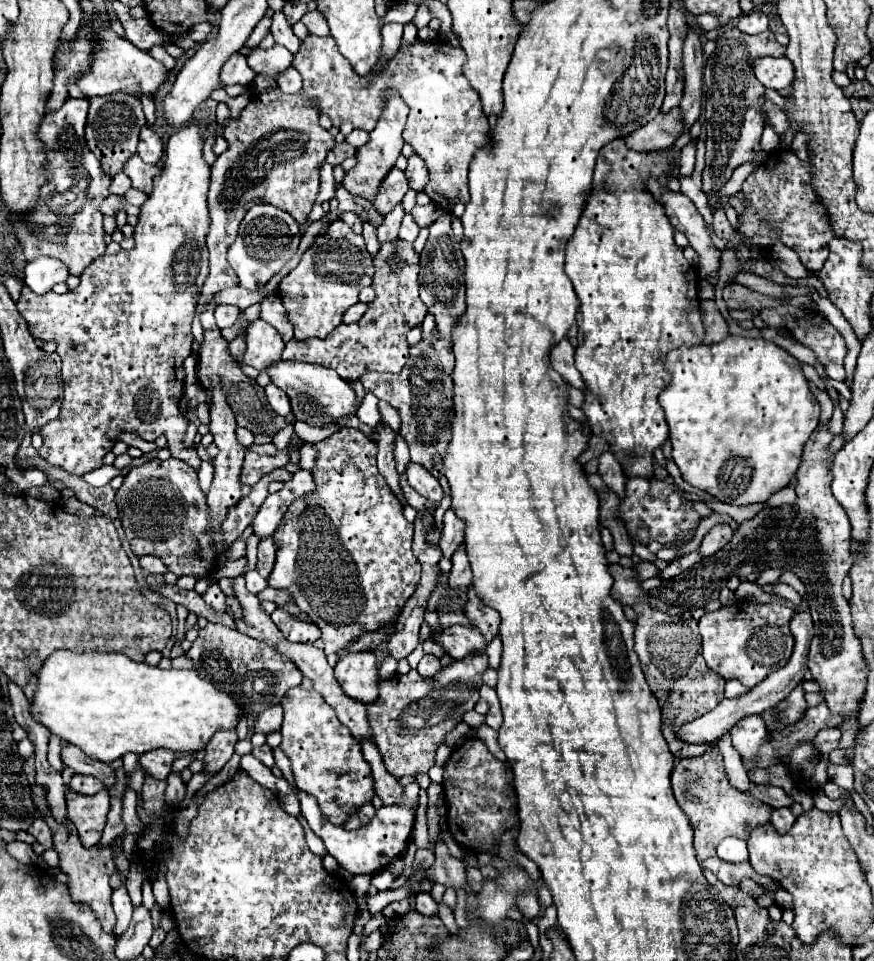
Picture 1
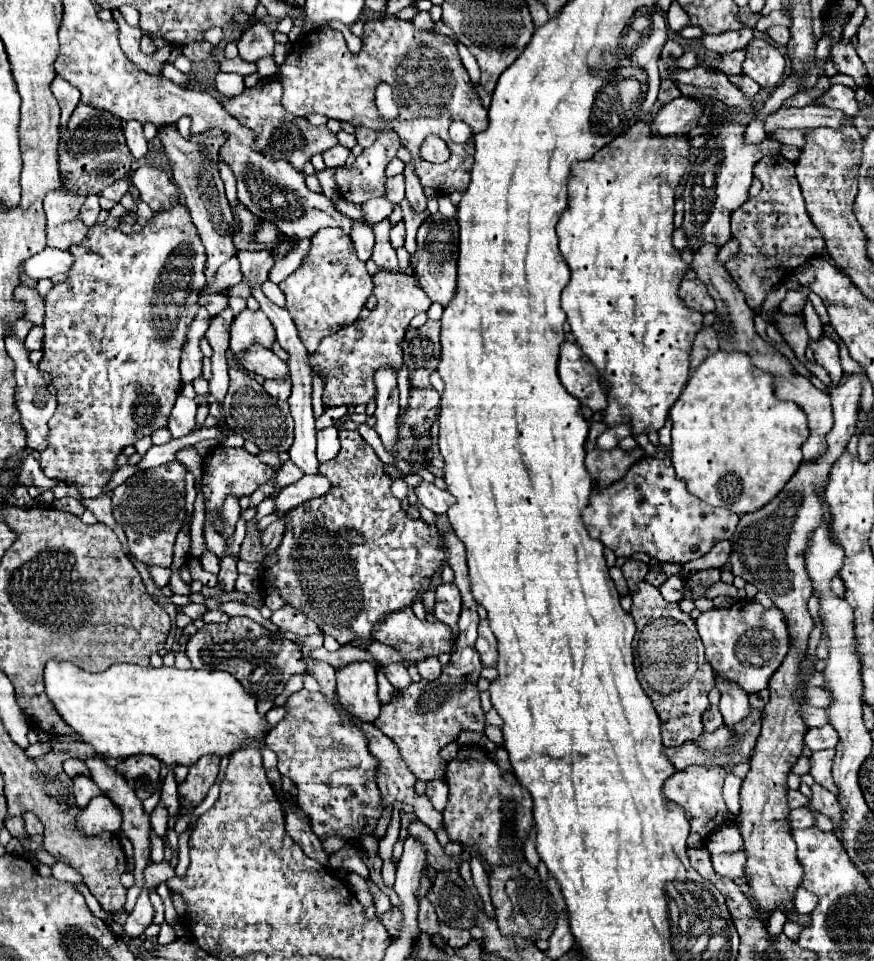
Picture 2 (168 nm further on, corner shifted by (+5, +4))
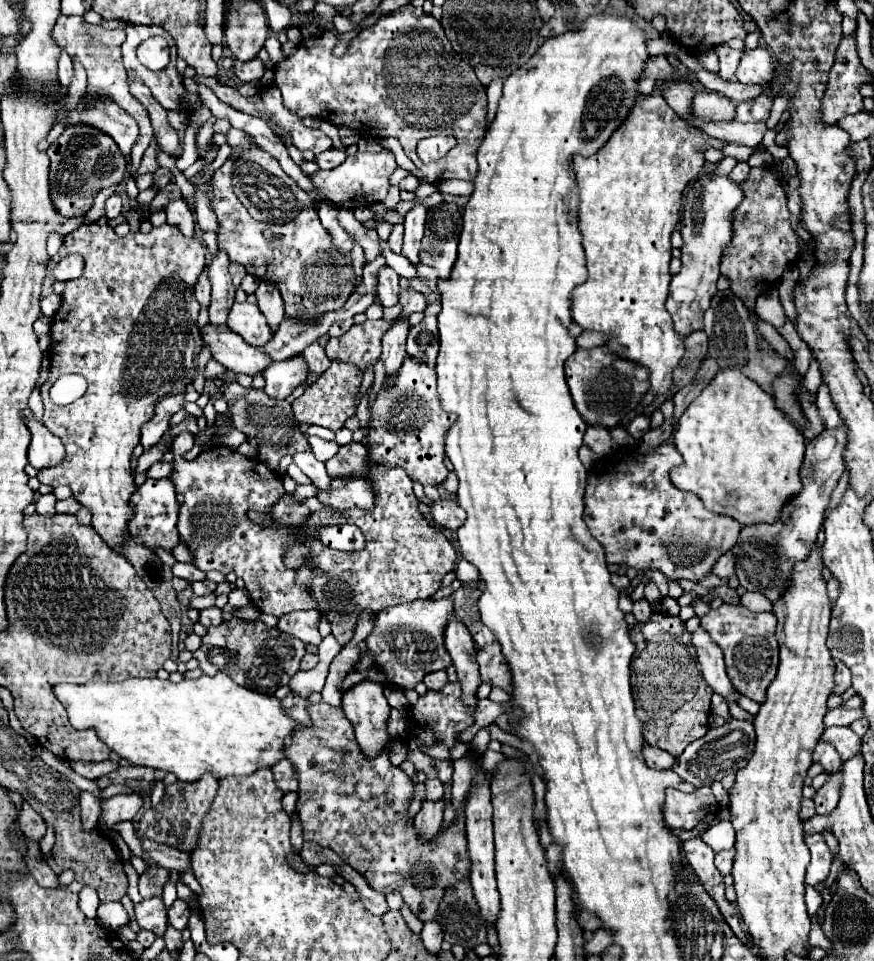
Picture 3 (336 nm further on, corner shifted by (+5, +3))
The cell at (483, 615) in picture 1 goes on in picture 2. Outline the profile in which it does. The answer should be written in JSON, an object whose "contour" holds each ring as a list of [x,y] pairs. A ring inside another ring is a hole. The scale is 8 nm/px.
{"contour":[[[481,620],[479,622],[479,638],[475,644],[483,666],[495,666],[497,664],[497,638],[493,636],[491,628],[489,628],[489,620]]]}

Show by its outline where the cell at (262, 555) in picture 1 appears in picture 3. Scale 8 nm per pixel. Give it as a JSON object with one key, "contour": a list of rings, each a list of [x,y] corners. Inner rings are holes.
{"contour":[[[285,493],[279,499],[279,503],[273,507],[271,519],[281,527],[293,527],[293,525],[301,525],[307,515],[309,515],[309,509],[303,507],[299,501],[293,501],[293,497]]]}

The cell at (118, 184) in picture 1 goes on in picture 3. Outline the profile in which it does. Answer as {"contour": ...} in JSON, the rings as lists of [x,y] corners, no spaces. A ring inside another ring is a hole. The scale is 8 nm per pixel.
{"contour":[[[113,193],[105,203],[105,217],[115,219],[121,213],[121,209],[123,209],[123,199],[119,193]]]}

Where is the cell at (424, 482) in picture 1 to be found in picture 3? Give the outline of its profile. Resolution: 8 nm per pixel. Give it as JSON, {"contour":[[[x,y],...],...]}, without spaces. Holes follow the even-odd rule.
{"contour":[[[439,499],[439,501],[433,501],[429,505],[429,511],[431,511],[431,517],[439,523],[439,525],[445,525],[449,529],[457,529],[461,527],[461,523],[465,521],[465,509],[453,501],[453,499]]]}

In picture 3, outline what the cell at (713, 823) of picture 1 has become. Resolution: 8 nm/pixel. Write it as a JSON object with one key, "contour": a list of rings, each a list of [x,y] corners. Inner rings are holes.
{"contour":[[[699,787],[693,793],[683,793],[677,789],[665,791],[665,823],[671,829],[691,831],[695,825],[703,823],[709,815],[719,811],[719,803],[711,793],[711,787]]]}

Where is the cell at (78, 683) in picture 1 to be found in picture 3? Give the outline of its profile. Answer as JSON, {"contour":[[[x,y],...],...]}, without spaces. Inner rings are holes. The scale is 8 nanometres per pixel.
{"contour":[[[221,671],[213,677],[201,675],[179,683],[171,683],[169,679],[163,681],[159,677],[131,677],[119,683],[59,683],[53,687],[53,693],[67,709],[69,721],[75,729],[93,729],[111,751],[129,763],[171,771],[181,781],[197,781],[205,771],[213,773],[217,779],[223,779],[229,775],[247,775],[259,767],[273,767],[285,757],[281,749],[293,733],[293,727],[297,727],[291,717],[283,715],[279,699],[249,691],[233,683],[231,677]]]}

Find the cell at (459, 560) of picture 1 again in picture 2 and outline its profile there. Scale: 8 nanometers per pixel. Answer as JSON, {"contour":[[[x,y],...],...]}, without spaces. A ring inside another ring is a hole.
{"contour":[[[439,584],[433,614],[437,616],[437,620],[441,620],[443,624],[447,624],[451,628],[453,640],[459,634],[459,630],[457,630],[459,612],[461,612],[461,596],[459,596],[457,586],[455,584]]]}

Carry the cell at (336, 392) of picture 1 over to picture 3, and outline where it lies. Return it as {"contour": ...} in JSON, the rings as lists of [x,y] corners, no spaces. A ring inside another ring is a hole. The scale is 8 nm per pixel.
{"contour":[[[207,325],[203,329],[203,341],[209,345],[213,359],[233,373],[245,373],[253,377],[263,373],[273,363],[273,359],[261,347],[247,345],[229,329],[213,329]]]}

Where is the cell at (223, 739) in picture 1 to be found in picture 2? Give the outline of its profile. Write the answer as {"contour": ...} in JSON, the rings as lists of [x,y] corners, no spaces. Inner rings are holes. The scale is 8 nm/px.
{"contour":[[[203,756],[197,764],[189,768],[189,776],[185,782],[179,784],[179,814],[187,808],[195,808],[203,802],[209,788],[215,784],[219,774],[219,758],[217,756]]]}

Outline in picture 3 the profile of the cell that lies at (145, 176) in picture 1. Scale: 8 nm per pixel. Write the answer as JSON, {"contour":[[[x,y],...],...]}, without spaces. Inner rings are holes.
{"contour":[[[183,199],[169,201],[169,205],[165,207],[165,213],[167,213],[167,223],[179,227],[179,231],[185,237],[195,235],[195,217]]]}

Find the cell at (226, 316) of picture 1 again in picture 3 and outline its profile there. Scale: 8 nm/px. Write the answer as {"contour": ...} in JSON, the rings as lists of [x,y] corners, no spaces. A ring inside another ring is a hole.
{"contour":[[[201,273],[197,285],[195,285],[195,297],[203,307],[209,307],[211,301],[211,289],[209,289],[209,279],[205,277],[205,273]]]}

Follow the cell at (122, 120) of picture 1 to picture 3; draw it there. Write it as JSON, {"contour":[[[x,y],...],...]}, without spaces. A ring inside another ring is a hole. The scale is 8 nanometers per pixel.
{"contour":[[[69,125],[63,135],[47,149],[51,159],[51,197],[57,211],[65,217],[79,217],[93,205],[95,195],[111,185],[119,185],[127,171],[125,155],[117,143],[103,131],[91,125]]]}

